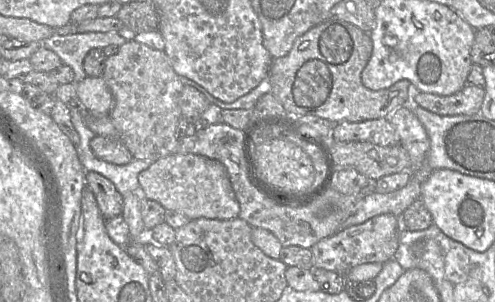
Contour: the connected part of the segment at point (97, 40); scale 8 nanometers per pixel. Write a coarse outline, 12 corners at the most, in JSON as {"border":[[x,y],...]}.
{"border":[[135,33],[53,34],[42,46],[74,72],[73,83],[87,76],[83,61],[91,49],[121,46]]}

